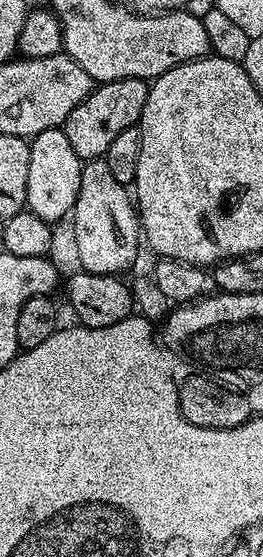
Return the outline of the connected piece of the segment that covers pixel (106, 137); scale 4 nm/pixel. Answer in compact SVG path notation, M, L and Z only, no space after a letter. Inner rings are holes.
M123 78L106 84L98 83L89 97L80 102L65 120L63 127L67 134L67 142L71 142L71 150L79 154L82 162L102 159L107 146L115 142L116 136L140 121L148 93L149 84L135 78Z

